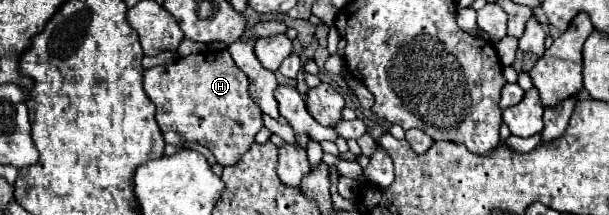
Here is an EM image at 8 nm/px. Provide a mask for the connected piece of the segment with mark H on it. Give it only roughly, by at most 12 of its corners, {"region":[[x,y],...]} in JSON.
{"region":[[226,50],[144,70],[164,142],[234,166],[262,128]]}

